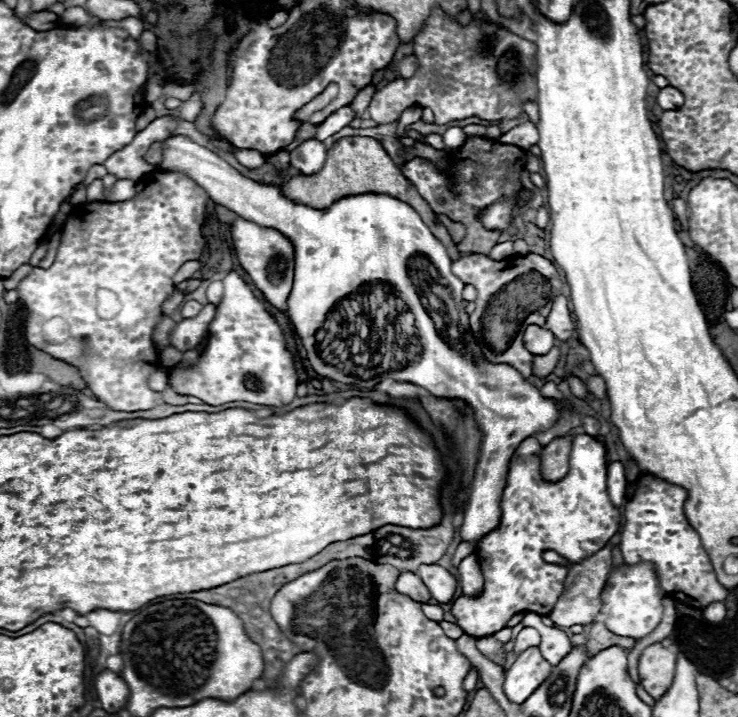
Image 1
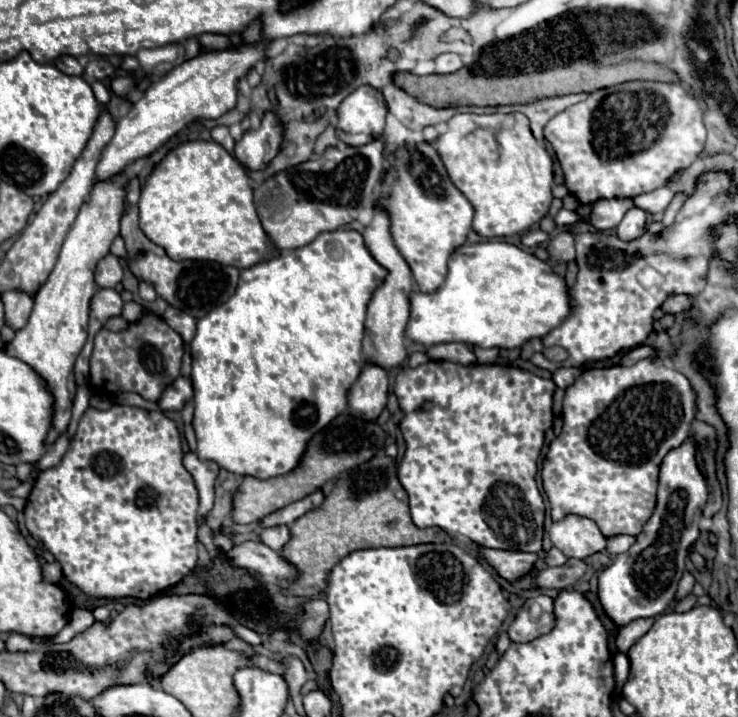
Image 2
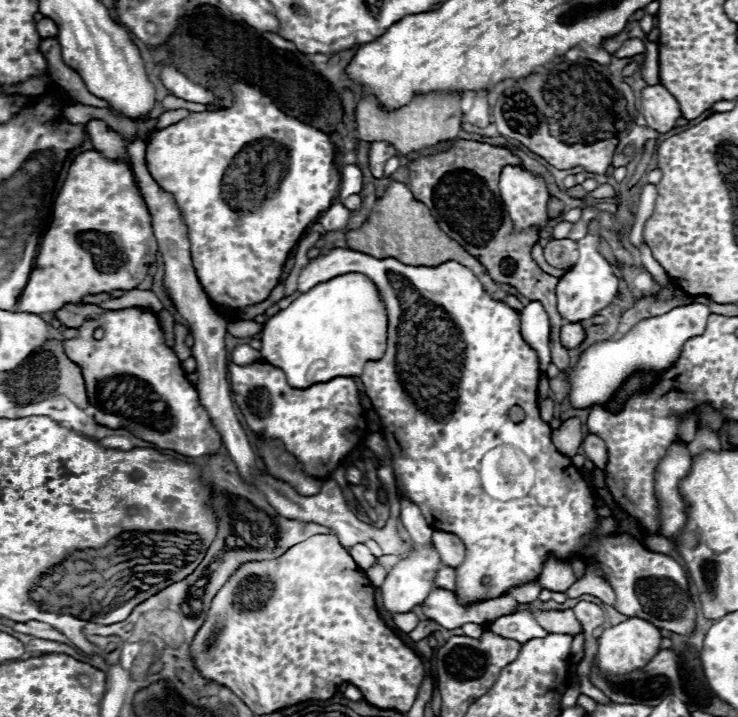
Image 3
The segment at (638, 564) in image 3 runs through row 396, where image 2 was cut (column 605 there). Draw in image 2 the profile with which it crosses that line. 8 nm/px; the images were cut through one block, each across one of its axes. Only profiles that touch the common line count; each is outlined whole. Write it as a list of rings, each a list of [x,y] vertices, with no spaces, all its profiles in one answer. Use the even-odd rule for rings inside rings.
[[[658,356],[644,358],[628,368],[612,366],[586,370],[570,388],[566,388],[562,434],[552,440],[542,464],[542,486],[550,500],[552,520],[558,522],[566,514],[580,514],[594,520],[606,538],[618,534],[636,536],[654,512],[662,458],[670,450],[682,446],[690,436],[694,400],[696,396],[686,376]]]

